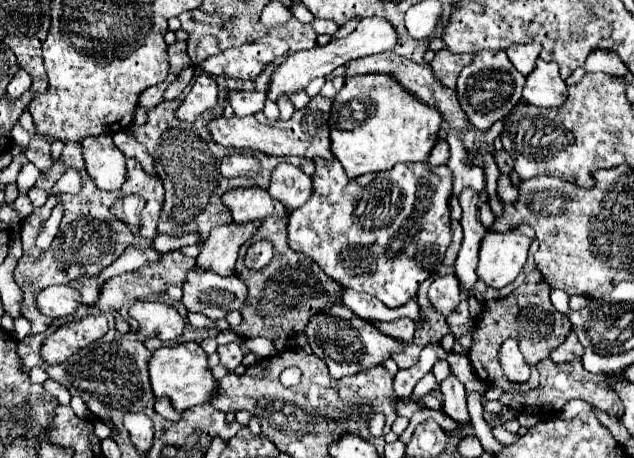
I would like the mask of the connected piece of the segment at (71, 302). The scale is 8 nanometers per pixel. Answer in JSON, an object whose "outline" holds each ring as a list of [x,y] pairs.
{"outline":[[[51,285],[37,295],[37,309],[49,319],[59,319],[71,315],[77,305],[77,289],[71,285]]]}

